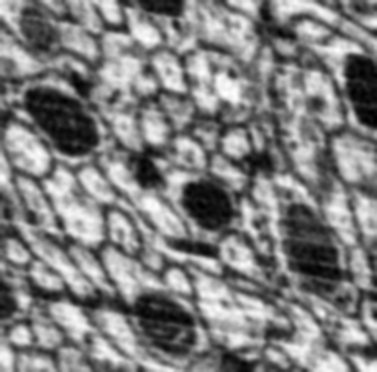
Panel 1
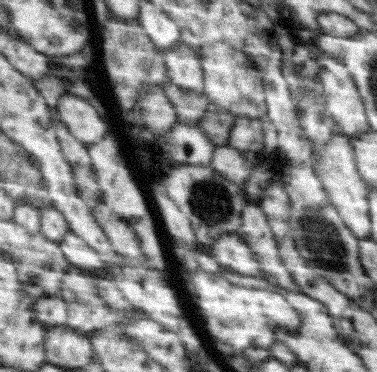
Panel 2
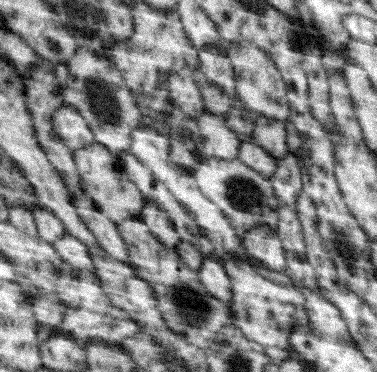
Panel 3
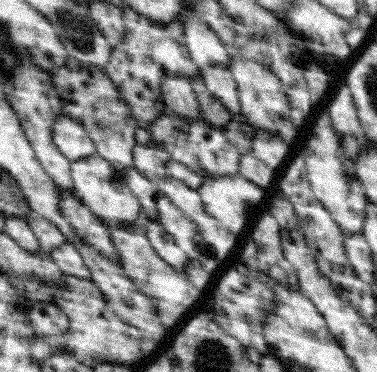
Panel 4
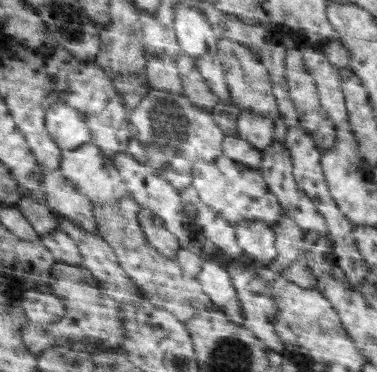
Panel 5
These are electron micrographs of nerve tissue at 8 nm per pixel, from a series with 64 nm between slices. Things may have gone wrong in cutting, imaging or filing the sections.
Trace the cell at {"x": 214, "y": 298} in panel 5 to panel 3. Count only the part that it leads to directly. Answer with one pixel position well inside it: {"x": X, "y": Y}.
{"x": 214, "y": 276}

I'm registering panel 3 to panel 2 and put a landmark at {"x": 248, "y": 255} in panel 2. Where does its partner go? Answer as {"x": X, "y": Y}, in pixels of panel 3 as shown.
{"x": 280, "y": 249}

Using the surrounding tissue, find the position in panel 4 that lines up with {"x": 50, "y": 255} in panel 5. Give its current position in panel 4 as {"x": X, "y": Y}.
{"x": 56, "y": 266}

